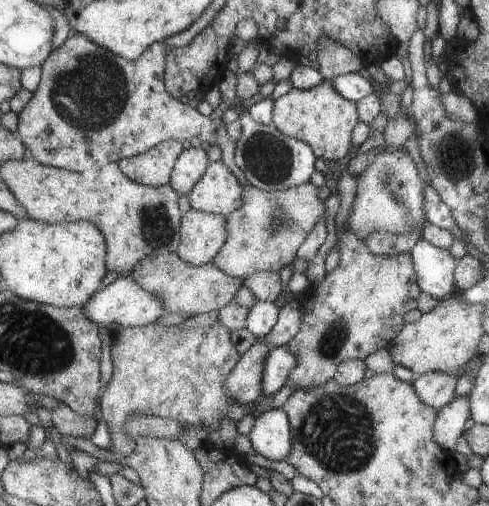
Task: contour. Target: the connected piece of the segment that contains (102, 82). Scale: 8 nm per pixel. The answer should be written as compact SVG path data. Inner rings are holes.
M73 33L70 35L64 44L54 49L50 54L50 58L46 60L41 66L41 81L36 92L33 92L33 97L25 104L25 107L18 113L19 123L16 134L24 143L29 151L29 155L45 165L51 167L60 167L71 171L83 173L85 170L100 170L110 163L121 162L125 158L130 158L140 153L145 153L149 148L157 145L159 142L168 139L178 139L179 141L190 140L191 138L200 138L211 145L218 145L216 142L216 128L217 121L213 121L210 117L200 114L195 108L190 107L186 103L181 103L175 99L165 86L165 62L169 54L169 47L165 45L164 41L153 42L152 45L146 47L144 53L141 54L135 61L130 61L114 54L114 51L101 47L98 43L90 40L86 35L80 33Z

